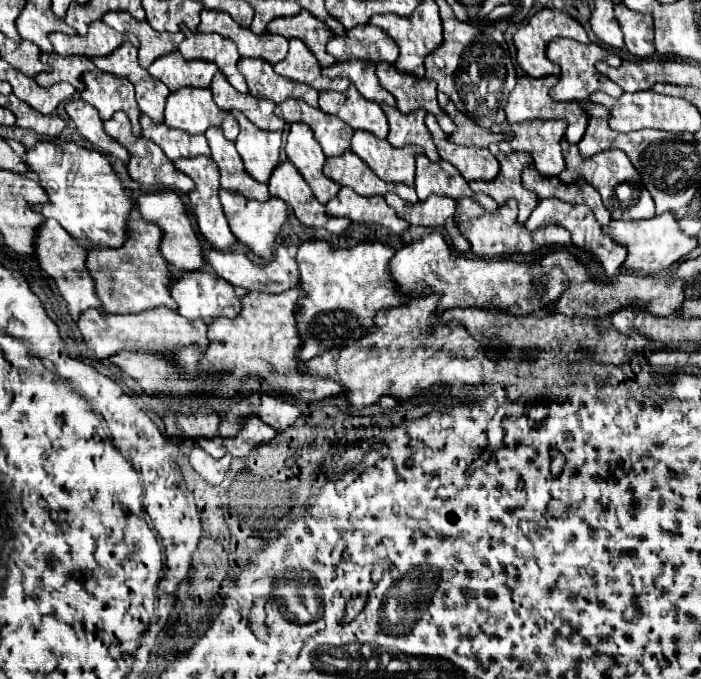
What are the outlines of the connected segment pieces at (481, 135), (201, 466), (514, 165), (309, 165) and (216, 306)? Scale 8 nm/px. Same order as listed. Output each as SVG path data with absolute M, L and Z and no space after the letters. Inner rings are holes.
M449 100L443 110L453 118L453 122L457 124L457 130L449 136L451 142L455 144L463 144L463 146L489 146L489 142L493 142L493 134L481 126L477 126L471 118L467 118L465 114L461 114L453 102Z
M195 446L193 452L191 452L191 456L189 456L189 462L195 468L195 472L199 472L203 476L205 482L209 482L209 484L221 484L223 478L225 478L225 474L227 474L227 470L229 470L231 458L225 456L221 460L215 460L213 456L205 454L201 448Z
M497 144L489 146L489 150L497 156L497 160L501 164L497 178L493 178L489 182L475 180L469 186L473 192L489 194L499 206L503 202L507 202L509 198L515 198L519 202L519 222L525 222L539 202L539 198L533 198L533 194L529 194L529 190L525 190L525 186L521 186L521 170L525 166L529 166L533 160L529 158L529 154L513 154L513 152L503 154L497 148Z
M301 122L291 124L285 152L289 162L301 172L301 176L307 180L307 184L311 186L313 194L321 204L327 204L333 196L337 196L341 186L337 186L337 182L333 182L331 178L325 178L323 174L325 154L319 142L313 138L313 130L309 130L309 126Z
M199 270L177 276L177 280L171 284L171 296L179 304L179 314L189 320L213 320L221 316L237 318L237 312L241 312L241 298L237 296L235 288L213 274L213 270Z

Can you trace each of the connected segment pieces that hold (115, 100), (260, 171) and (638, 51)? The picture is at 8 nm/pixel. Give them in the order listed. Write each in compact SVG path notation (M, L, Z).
M91 70L85 74L83 82L85 90L81 92L81 98L99 112L101 120L109 120L115 112L123 110L131 120L133 134L141 136L141 110L135 102L133 84L127 78L105 74L101 70Z
M233 110L241 132L235 140L237 152L243 158L245 170L257 178L257 182L269 182L271 172L279 162L281 152L281 132L267 132L249 122L241 112Z
M621 4L621 6L615 6L615 18L617 18L617 22L625 34L627 50L639 60L651 58L655 54L651 16L633 12Z

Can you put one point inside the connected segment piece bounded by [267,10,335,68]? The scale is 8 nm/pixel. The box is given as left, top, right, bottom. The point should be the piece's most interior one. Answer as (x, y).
(305, 26)

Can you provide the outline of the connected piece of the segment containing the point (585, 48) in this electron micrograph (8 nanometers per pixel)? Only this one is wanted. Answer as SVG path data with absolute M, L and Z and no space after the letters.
M555 38L553 42L549 42L547 46L547 58L551 62L557 62L561 66L561 74L559 74L559 82L553 86L551 90L551 96L555 100L561 100L561 102L567 102L567 100L589 100L589 96L597 90L605 90L609 94L613 94L615 98L621 96L619 88L607 80L603 74L597 72L595 64L599 60L609 60L609 52L597 44L579 44L575 40L569 40L569 38Z

